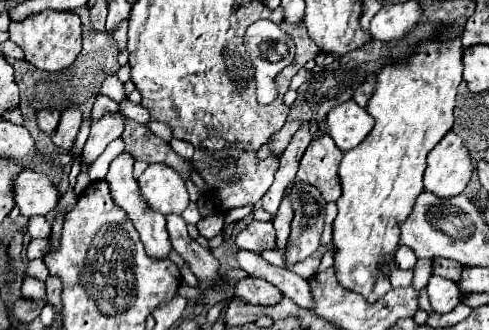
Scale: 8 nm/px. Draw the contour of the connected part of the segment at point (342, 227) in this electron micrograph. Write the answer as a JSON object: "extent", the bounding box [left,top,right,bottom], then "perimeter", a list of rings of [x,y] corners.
{"extent":[333,33,463,301],"perimeter":[[[441,33],[431,39],[423,39],[407,59],[389,61],[379,73],[375,81],[375,89],[371,99],[367,101],[367,113],[375,119],[375,127],[365,137],[363,143],[359,143],[355,149],[347,151],[343,155],[343,161],[339,165],[339,177],[343,193],[337,199],[339,215],[333,223],[333,245],[337,249],[335,253],[335,269],[337,279],[343,287],[361,293],[367,301],[377,301],[385,291],[391,289],[389,279],[381,275],[381,265],[389,261],[387,255],[393,255],[399,247],[399,219],[409,217],[409,211],[413,209],[415,197],[423,191],[423,171],[425,171],[425,157],[427,153],[443,139],[443,135],[453,127],[453,107],[455,107],[455,95],[457,87],[463,81],[461,63],[463,47],[461,41],[447,41]]]}

